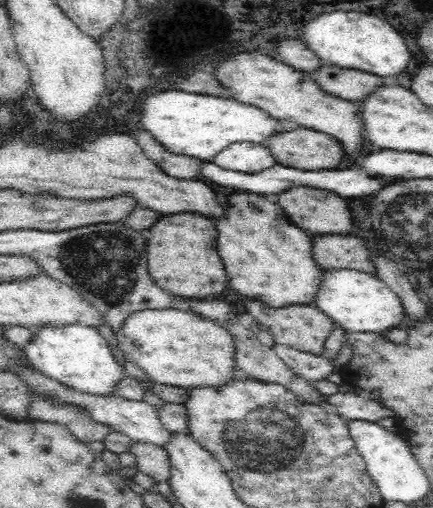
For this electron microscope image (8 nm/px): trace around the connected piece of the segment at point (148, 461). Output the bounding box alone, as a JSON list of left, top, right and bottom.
[128,441,170,483]

